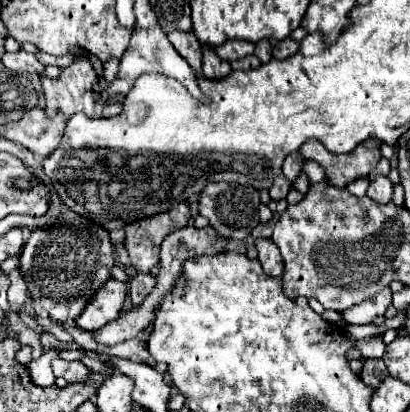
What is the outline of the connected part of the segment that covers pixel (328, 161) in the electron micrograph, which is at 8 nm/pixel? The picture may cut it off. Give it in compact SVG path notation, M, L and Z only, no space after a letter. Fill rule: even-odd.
M369 139L349 153L333 155L319 141L305 141L299 153L303 159L315 161L325 169L325 181L329 181L329 185L333 183L337 187L347 187L351 181L369 175L369 171L381 159L379 147L381 143L377 139Z

